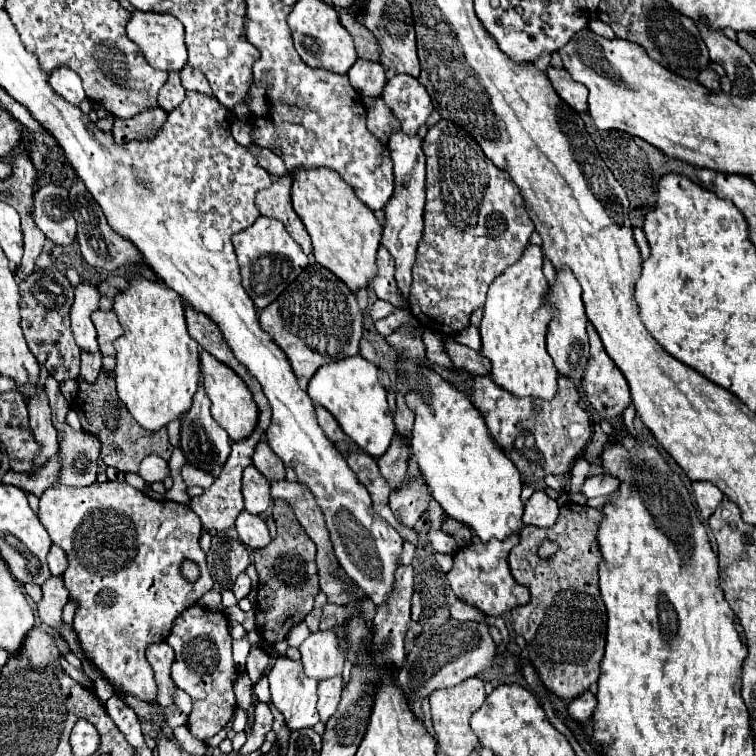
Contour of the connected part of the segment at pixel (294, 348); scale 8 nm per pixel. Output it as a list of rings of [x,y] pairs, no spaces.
[[[310,265],[294,281],[294,289],[282,293],[260,313],[260,325],[272,335],[272,339],[286,351],[296,377],[312,379],[312,375],[330,361],[358,353],[362,339],[362,311],[354,293],[334,277],[332,271]]]

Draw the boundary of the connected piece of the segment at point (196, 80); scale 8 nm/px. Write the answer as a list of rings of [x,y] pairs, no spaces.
[[[186,65],[186,67],[180,71],[180,77],[182,77],[184,89],[192,89],[192,91],[200,91],[200,93],[212,93],[212,91],[210,91],[210,85],[208,85],[208,81],[206,81],[206,77],[204,77],[202,71],[192,69],[192,67]]]

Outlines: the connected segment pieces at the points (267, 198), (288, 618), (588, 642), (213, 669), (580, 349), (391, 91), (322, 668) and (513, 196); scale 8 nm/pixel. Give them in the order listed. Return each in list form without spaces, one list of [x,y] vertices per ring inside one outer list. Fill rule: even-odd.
[[[284,175],[278,181],[274,181],[268,189],[262,189],[256,195],[256,207],[260,211],[260,215],[264,217],[274,217],[278,221],[284,223],[284,227],[288,229],[290,237],[300,243],[302,251],[314,259],[314,249],[312,249],[312,241],[310,235],[306,233],[300,217],[294,213],[292,209],[292,199],[290,199],[290,185],[292,185],[292,177]]]
[[[276,499],[272,515],[278,527],[276,537],[270,545],[252,551],[252,561],[260,577],[256,595],[256,629],[268,645],[284,641],[288,631],[304,621],[304,617],[312,611],[316,593],[320,591],[314,541],[306,535],[286,501]]]
[[[566,503],[558,521],[550,529],[524,527],[520,545],[510,551],[508,563],[514,579],[530,589],[530,603],[512,611],[512,627],[526,639],[528,659],[542,683],[560,701],[570,703],[600,677],[600,661],[606,645],[606,607],[598,589],[598,565],[602,561],[598,545],[598,525],[604,519],[600,509]],[[544,541],[558,543],[558,551],[542,559],[538,549]]]
[[[192,605],[190,609],[186,609],[186,613],[182,613],[182,617],[178,617],[178,621],[174,621],[170,637],[166,641],[176,651],[176,661],[172,665],[174,683],[194,699],[188,727],[194,737],[206,741],[228,723],[236,705],[232,685],[238,677],[238,671],[232,661],[230,623],[220,611],[208,611],[200,605]]]
[[[562,269],[556,275],[556,283],[554,287],[550,287],[548,297],[550,297],[550,303],[558,309],[558,313],[554,315],[554,321],[548,325],[548,355],[552,357],[558,373],[572,379],[578,391],[582,391],[582,377],[584,377],[584,369],[590,357],[590,343],[588,343],[588,333],[586,333],[588,317],[582,303],[582,289],[578,281],[572,277],[570,269]]]
[[[394,75],[388,79],[380,99],[384,99],[386,107],[400,121],[406,135],[416,135],[434,109],[428,91],[410,75]]]
[[[334,631],[312,633],[302,645],[302,665],[304,673],[316,681],[324,681],[342,673],[344,667],[344,649]]]
[[[440,119],[434,127],[428,129],[428,135],[424,137],[424,153],[426,153],[426,207],[424,207],[424,235],[420,239],[418,251],[416,251],[416,263],[412,267],[412,289],[410,289],[410,311],[416,317],[416,321],[422,325],[422,329],[430,329],[430,331],[438,331],[444,333],[448,337],[454,337],[456,333],[460,333],[462,329],[466,329],[470,325],[470,315],[476,309],[484,307],[484,299],[486,299],[486,291],[490,287],[490,283],[494,281],[494,277],[498,273],[502,273],[506,267],[510,267],[520,253],[524,251],[524,247],[528,245],[528,237],[534,231],[534,225],[526,213],[526,209],[522,207],[522,195],[516,189],[514,181],[510,179],[510,175],[506,171],[496,169],[496,165],[482,153],[480,145],[466,135],[466,131],[458,129],[458,125]]]

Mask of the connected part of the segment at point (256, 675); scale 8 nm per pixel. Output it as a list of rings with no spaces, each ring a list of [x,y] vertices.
[[[260,647],[251,648],[247,657],[246,672],[253,685],[259,680],[269,663],[270,657],[265,650]]]

